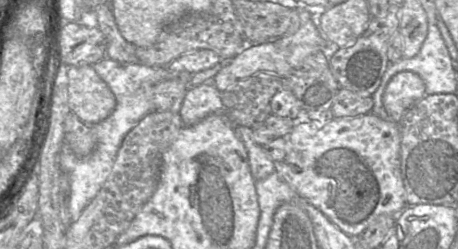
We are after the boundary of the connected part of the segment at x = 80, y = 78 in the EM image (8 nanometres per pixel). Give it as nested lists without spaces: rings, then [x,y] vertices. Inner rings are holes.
[[[91,65],[69,66],[68,106],[81,121],[95,125],[112,114],[116,98]]]

